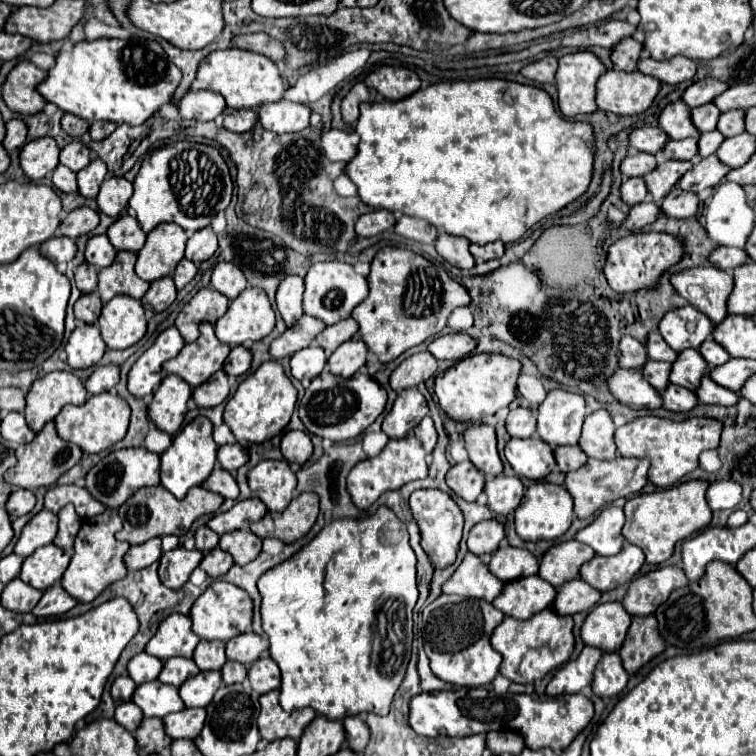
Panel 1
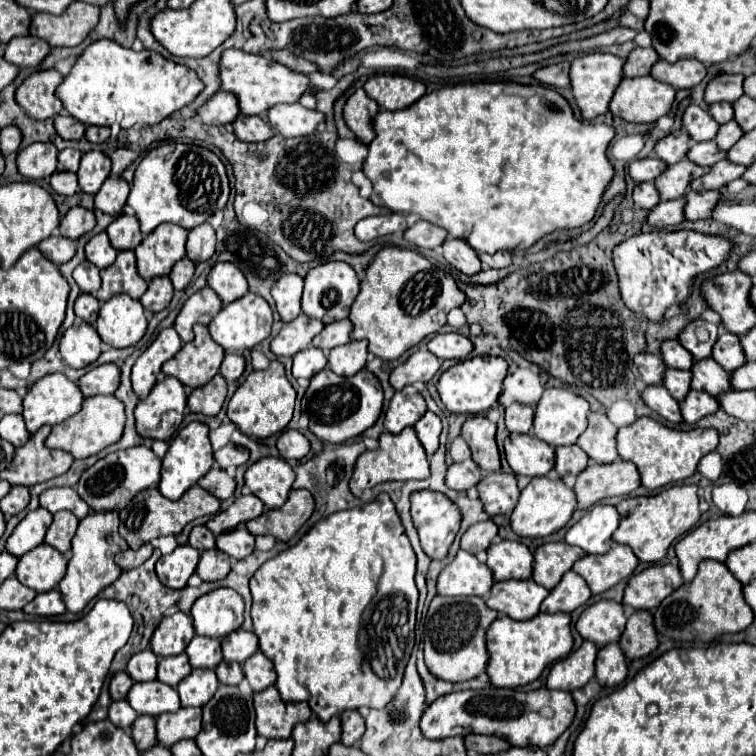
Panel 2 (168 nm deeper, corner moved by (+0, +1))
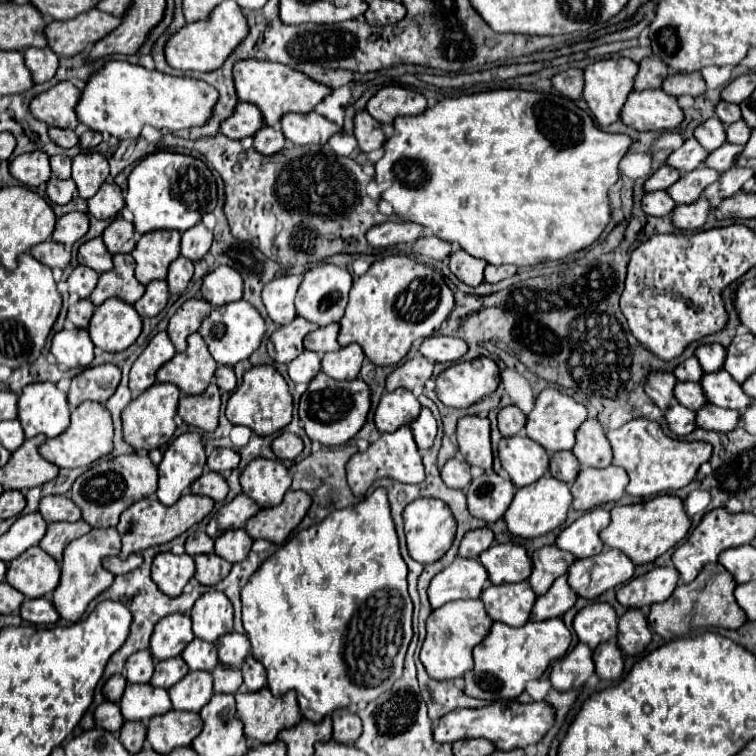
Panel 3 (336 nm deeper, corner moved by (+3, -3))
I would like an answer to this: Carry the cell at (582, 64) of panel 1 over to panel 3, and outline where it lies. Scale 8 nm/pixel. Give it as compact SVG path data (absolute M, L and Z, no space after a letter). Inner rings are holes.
M630 58L598 60L584 68L584 94L582 96L600 126L608 126L618 120L618 112L624 106L628 94L632 92L632 82L634 82L636 72L638 72L638 64L632 62Z

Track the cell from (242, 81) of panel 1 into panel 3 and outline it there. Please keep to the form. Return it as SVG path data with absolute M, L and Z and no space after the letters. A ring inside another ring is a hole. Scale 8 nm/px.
M238 60L232 68L232 74L238 100L256 104L262 112L262 120L266 120L268 126L276 124L280 116L286 112L300 112L300 114L312 112L312 108L332 92L328 86L314 82L312 78L304 76L302 72L290 66L266 60Z

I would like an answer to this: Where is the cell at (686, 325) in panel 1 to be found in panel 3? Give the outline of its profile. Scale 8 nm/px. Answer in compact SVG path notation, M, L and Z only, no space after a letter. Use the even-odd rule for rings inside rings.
M700 344L694 350L694 356L698 358L698 362L700 362L704 372L716 372L716 370L722 368L726 350L720 344Z

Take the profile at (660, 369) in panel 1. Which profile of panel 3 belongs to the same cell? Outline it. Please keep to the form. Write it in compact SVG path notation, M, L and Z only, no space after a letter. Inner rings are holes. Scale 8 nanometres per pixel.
M678 382L674 386L674 398L686 406L688 410L698 410L702 404L706 404L704 392L700 388L700 384L690 384L690 382Z

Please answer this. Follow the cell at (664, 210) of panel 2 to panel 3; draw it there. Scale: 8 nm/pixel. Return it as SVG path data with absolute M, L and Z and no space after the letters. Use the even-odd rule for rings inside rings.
M698 198L692 204L676 206L674 214L670 214L670 220L678 230L696 230L708 220L710 212L712 212L712 204L706 198Z

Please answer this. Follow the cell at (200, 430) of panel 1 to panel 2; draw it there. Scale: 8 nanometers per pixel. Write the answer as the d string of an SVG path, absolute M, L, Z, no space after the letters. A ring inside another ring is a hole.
M191 422L189 426L185 426L169 444L169 450L163 458L163 466L161 466L161 482L159 482L159 492L169 498L169 500L179 500L185 490L189 490L191 486L197 484L197 480L201 476L205 476L205 472L209 472L209 468L213 466L213 450L211 450L211 442L209 442L209 428L201 422Z

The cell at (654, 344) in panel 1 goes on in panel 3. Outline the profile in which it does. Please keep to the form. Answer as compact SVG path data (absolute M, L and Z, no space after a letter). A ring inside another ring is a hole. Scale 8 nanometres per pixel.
M692 356L684 362L680 362L676 368L674 368L674 376L682 382L682 380L690 380L690 382L700 382L702 378L702 368L698 364L698 360Z

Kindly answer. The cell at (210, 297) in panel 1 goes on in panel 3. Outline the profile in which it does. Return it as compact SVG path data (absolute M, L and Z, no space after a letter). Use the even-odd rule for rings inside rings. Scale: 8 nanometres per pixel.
M190 298L176 310L176 314L170 318L170 324L166 330L176 352L186 350L188 334L192 334L200 328L202 320L210 314L210 310L212 308L204 298Z

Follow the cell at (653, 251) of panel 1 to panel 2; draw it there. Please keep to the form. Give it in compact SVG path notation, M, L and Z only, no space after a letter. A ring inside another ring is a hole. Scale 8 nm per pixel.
M653 230L649 234L633 236L613 250L623 302L633 314L641 314L651 322L661 322L671 304L683 304L691 296L693 278L721 266L731 250L733 244L727 238L693 230Z

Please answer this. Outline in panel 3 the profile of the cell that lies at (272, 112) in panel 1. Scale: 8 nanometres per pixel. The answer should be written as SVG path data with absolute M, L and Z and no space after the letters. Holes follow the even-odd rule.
M288 112L286 116L282 116L280 124L282 124L282 134L286 136L286 140L300 146L324 144L332 134L342 130L338 124L326 120L324 116L316 112L308 112L306 116Z

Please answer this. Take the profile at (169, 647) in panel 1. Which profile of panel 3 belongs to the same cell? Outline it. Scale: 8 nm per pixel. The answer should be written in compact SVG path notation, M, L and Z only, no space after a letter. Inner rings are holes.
M170 614L164 616L150 640L150 652L156 660L168 660L180 656L182 650L192 642L192 620L188 614Z

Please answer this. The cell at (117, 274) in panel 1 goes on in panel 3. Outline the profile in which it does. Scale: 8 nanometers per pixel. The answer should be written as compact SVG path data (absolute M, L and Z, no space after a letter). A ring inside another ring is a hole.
M116 254L114 268L100 274L98 286L90 294L90 300L100 306L104 300L116 296L128 304L134 304L142 298L144 286L134 278L134 258L130 254Z

